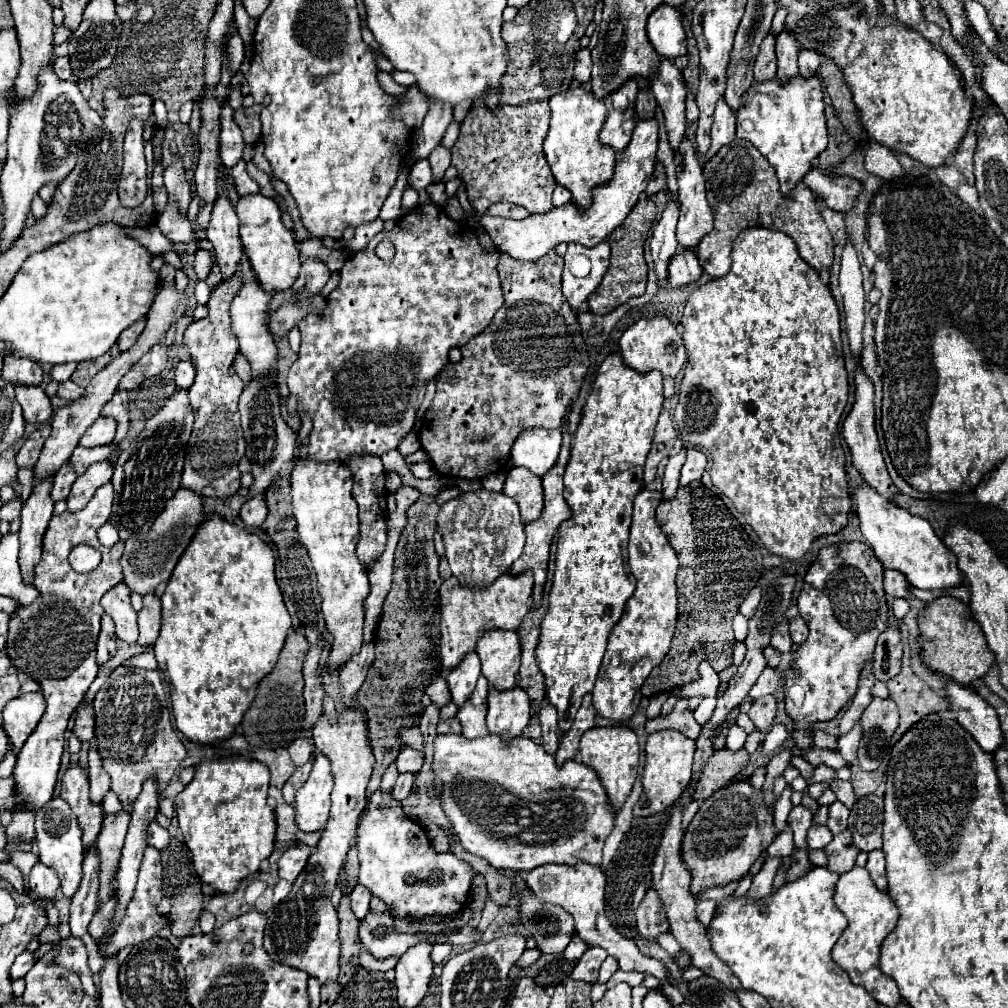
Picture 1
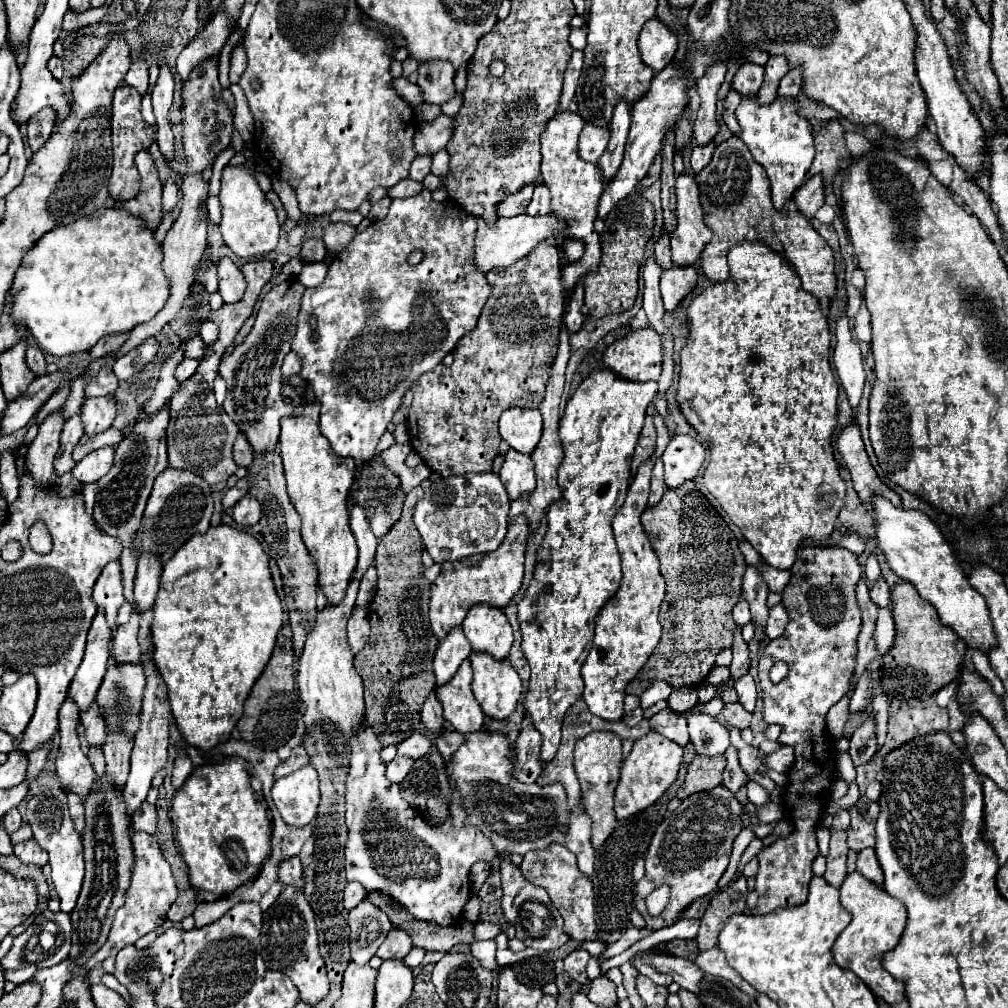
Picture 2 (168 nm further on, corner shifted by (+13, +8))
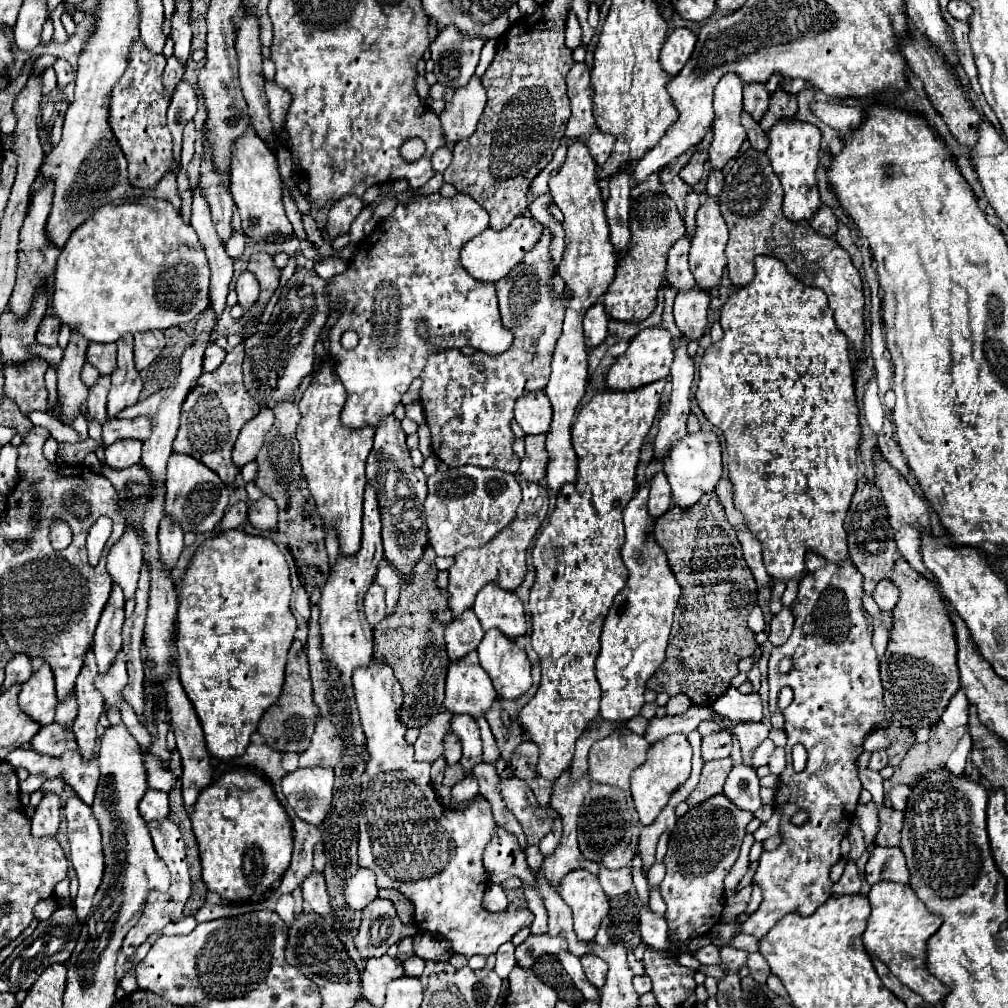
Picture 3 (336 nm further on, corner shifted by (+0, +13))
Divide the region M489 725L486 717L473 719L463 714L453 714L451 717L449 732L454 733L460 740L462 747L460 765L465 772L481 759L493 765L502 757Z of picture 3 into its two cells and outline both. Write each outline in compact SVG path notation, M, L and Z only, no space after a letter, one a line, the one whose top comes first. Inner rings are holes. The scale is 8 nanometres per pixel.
M453 714L449 721L449 732L454 733L461 743L460 765L465 772L483 757L483 746L478 725L476 719L463 714Z
M478 717L476 719L478 729L481 736L483 757L481 758L485 763L494 763L501 758L501 753L498 749L498 744L496 743L496 738L493 736L492 729L490 729L490 724L486 721L486 717Z

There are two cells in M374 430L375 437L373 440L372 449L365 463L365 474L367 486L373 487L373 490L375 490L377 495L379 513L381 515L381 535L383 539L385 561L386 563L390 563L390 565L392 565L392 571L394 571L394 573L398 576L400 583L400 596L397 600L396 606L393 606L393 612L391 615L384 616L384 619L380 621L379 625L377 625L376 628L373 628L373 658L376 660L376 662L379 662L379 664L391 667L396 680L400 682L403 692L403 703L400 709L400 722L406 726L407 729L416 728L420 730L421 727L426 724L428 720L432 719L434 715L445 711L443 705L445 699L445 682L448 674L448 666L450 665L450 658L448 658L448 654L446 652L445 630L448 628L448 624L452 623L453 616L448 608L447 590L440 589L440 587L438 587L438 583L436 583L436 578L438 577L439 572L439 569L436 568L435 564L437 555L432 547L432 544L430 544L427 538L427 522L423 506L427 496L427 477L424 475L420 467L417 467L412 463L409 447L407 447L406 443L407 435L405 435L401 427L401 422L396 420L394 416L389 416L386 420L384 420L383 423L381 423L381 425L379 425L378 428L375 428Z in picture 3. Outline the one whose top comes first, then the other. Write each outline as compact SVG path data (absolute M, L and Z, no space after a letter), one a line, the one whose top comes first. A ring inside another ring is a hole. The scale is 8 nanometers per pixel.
M389 416L374 430L373 446L365 463L367 486L373 487L377 495L385 561L408 578L413 563L420 560L425 543L429 542L423 506L427 496L427 477L412 463L401 422Z
M430 542L425 543L422 556L408 578L392 567L400 583L400 596L391 615L384 616L373 628L373 658L379 664L392 668L400 682L403 703L400 722L407 729L421 729L437 713L444 712L445 682L450 658L446 652L445 630L453 616L448 608L448 592L438 587L437 555Z

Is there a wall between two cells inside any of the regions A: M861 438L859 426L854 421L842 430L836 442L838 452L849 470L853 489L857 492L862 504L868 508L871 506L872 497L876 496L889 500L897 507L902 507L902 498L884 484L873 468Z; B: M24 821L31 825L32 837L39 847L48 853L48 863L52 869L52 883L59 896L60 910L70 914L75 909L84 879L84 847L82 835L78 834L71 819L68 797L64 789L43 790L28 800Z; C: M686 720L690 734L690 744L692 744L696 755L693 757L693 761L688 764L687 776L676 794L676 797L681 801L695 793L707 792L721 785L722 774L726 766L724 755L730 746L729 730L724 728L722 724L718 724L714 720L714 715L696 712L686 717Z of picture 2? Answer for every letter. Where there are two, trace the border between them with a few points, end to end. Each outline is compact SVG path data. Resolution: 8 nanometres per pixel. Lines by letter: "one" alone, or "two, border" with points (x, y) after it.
A: one
B: one
C: two, border (696, 755), (710, 756), (723, 755)

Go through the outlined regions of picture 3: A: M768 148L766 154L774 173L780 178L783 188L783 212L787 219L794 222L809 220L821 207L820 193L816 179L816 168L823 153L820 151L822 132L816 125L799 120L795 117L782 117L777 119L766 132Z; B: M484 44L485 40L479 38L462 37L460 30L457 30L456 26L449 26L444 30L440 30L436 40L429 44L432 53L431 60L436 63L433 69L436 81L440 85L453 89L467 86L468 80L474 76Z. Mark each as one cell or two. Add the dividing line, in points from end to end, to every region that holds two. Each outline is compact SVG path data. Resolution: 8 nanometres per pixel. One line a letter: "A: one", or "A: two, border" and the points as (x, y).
A: one
B: one

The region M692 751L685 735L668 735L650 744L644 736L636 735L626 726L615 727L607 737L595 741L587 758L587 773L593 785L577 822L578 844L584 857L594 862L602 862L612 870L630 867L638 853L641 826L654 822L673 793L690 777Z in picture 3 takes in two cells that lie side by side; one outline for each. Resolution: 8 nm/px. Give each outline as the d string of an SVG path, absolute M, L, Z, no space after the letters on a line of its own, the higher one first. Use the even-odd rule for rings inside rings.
M626 726L613 728L607 737L600 738L592 744L588 754L588 772L590 776L591 791L587 794L585 806L581 808L577 822L578 844L584 857L594 862L602 862L608 869L630 867L633 858L638 853L639 838L641 837L641 824L633 805L630 792L631 773L644 763L646 751L650 743L644 736L638 736Z
M672 734L659 739L646 751L646 760L631 773L630 792L641 826L650 825L666 807L674 792L691 775L692 747L685 735Z

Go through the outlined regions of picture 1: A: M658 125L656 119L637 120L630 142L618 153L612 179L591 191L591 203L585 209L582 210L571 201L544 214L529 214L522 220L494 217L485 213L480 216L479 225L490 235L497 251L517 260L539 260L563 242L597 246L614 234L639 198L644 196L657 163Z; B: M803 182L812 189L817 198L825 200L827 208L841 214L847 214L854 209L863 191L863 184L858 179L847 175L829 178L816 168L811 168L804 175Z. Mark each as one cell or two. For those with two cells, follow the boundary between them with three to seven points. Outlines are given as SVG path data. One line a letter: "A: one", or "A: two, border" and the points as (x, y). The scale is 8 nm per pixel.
A: one
B: one

